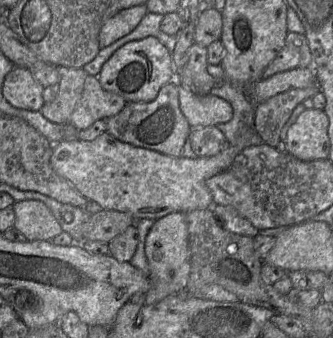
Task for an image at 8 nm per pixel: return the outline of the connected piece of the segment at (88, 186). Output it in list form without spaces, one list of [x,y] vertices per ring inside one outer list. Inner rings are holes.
[[[243,125],[236,144],[211,157],[172,157],[122,142],[107,131],[92,141],[62,140],[52,144],[54,171],[101,209],[131,214],[136,219],[159,219],[170,213],[212,209],[213,196],[206,181],[230,168],[236,156],[249,146],[264,143],[255,126]]]

